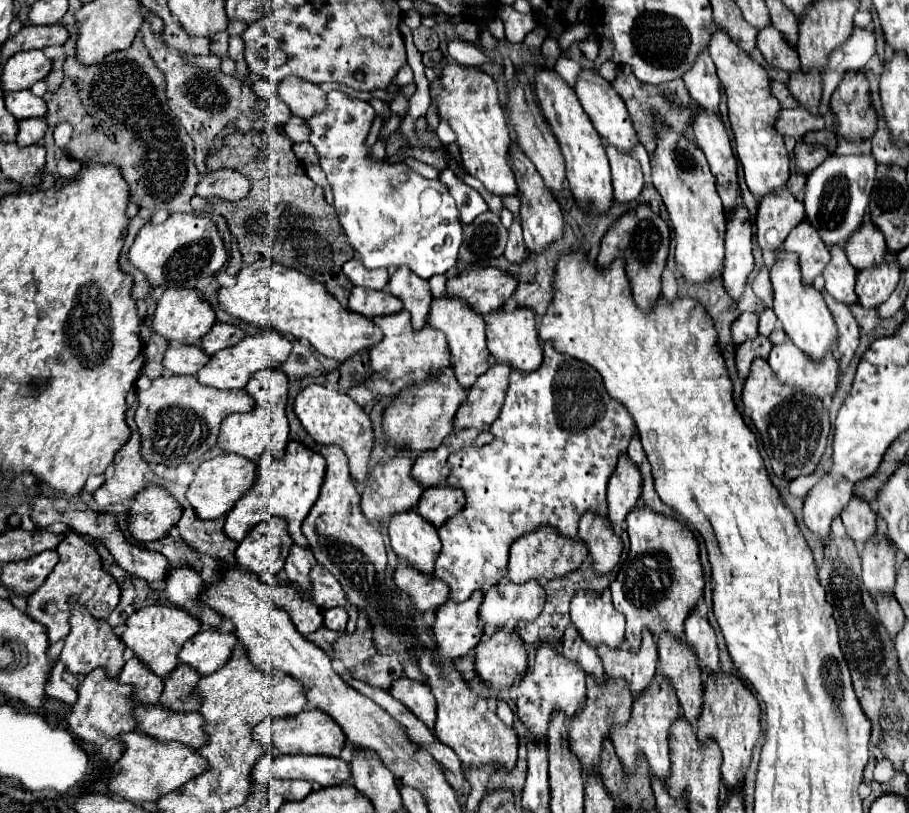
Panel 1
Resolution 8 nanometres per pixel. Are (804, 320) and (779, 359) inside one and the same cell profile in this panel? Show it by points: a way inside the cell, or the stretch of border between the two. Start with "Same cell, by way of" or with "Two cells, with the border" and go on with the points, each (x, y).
Two cells, with the border (787, 340), (792, 341), (815, 364), (820, 364), (824, 361), (827, 354), (836, 355)

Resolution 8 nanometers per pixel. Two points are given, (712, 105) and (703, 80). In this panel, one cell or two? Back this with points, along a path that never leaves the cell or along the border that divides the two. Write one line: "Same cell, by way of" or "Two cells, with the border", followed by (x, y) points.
Same cell, by way of (712, 98)

